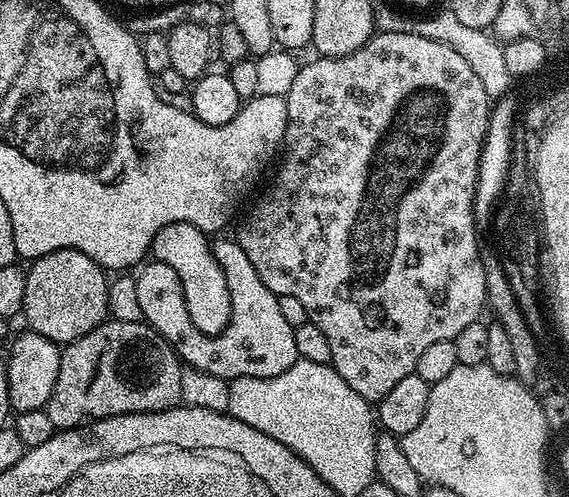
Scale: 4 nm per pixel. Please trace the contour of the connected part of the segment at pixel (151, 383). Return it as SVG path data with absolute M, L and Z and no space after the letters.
M105 319L98 327L94 327L94 331L90 331L86 335L79 337L77 341L67 342L63 346L60 355L60 366L58 367L58 379L54 383L54 391L50 395L46 406L50 415L50 423L54 423L57 431L65 429L79 429L94 421L105 421L108 417L117 417L118 415L126 415L127 413L157 413L158 411L166 411L174 409L181 404L182 395L182 361L178 356L177 350L165 338L161 337L151 325L143 320L138 322L120 322L113 319Z

